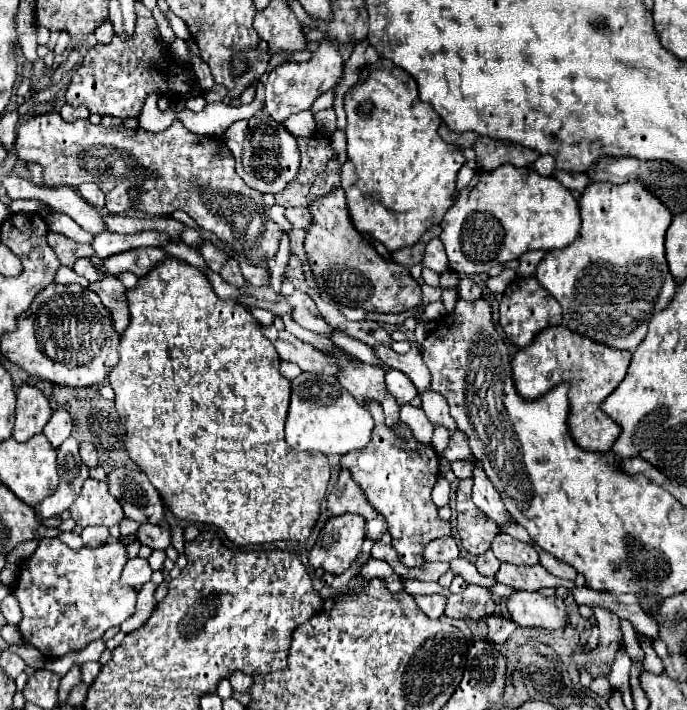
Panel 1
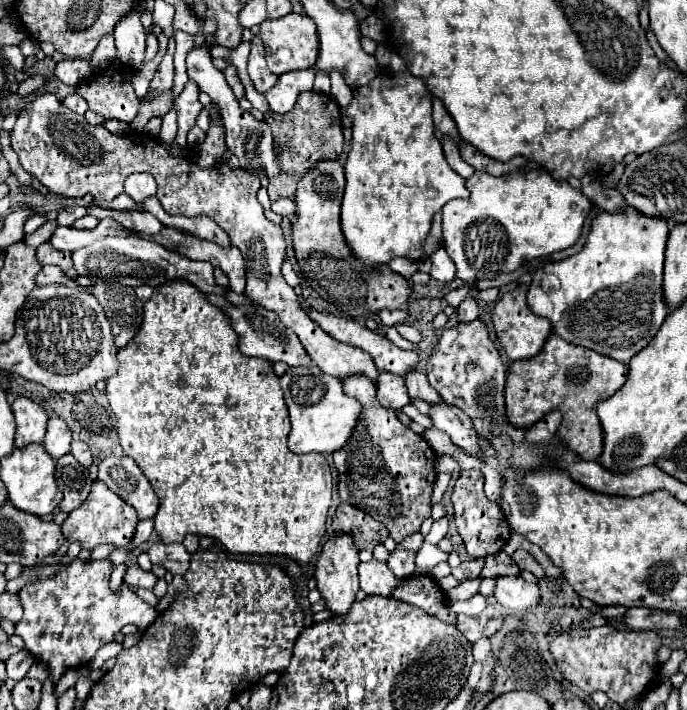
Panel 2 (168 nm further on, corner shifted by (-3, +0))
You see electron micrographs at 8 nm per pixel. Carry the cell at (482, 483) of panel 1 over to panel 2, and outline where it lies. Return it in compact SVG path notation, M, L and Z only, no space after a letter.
M440 401L440 405L430 405L428 415L434 421L434 427L444 431L452 439L452 443L456 443L458 447L476 455L478 435L472 429L472 421L464 411L456 409L456 405L448 405L448 403Z

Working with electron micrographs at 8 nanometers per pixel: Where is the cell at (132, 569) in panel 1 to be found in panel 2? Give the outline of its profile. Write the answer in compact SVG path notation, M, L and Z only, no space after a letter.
M132 565L128 567L126 575L124 575L124 583L132 589L138 589L138 587L144 587L144 589L154 589L156 585L156 577L152 571L144 571L140 569L138 565Z

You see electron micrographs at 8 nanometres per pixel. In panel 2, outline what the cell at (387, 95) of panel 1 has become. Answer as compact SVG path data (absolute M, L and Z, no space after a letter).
M382 71L370 85L356 89L352 103L342 109L352 117L354 127L352 149L346 161L346 189L340 223L352 257L358 257L368 267L386 265L396 257L406 257L412 261L424 259L424 241L430 233L434 213L452 199L468 197L466 181L446 163L442 145L434 135L430 97L432 95L420 77L414 77L408 71Z

